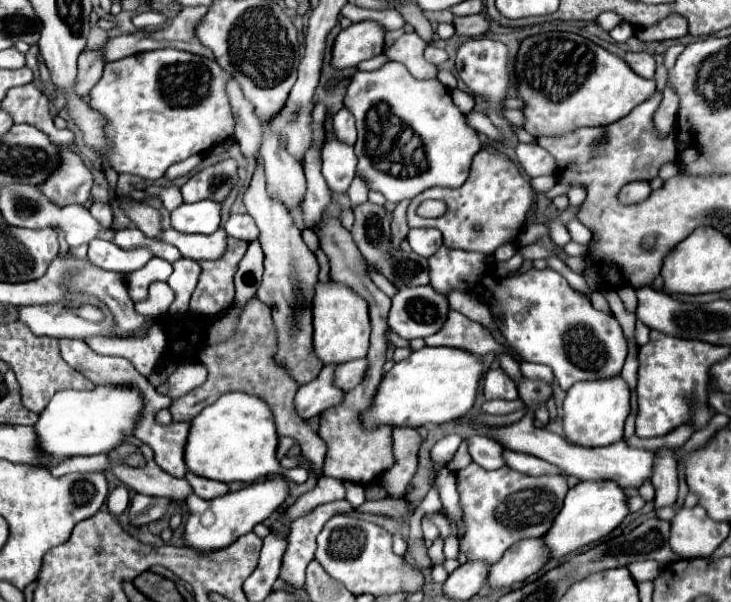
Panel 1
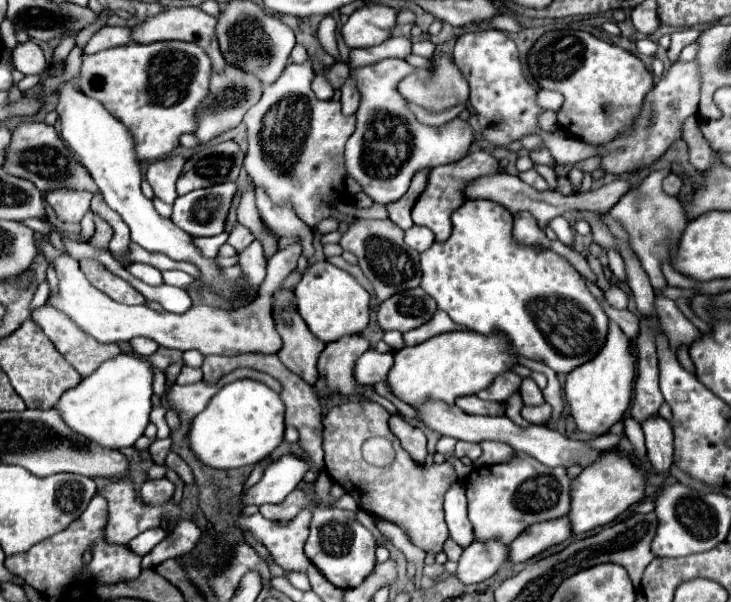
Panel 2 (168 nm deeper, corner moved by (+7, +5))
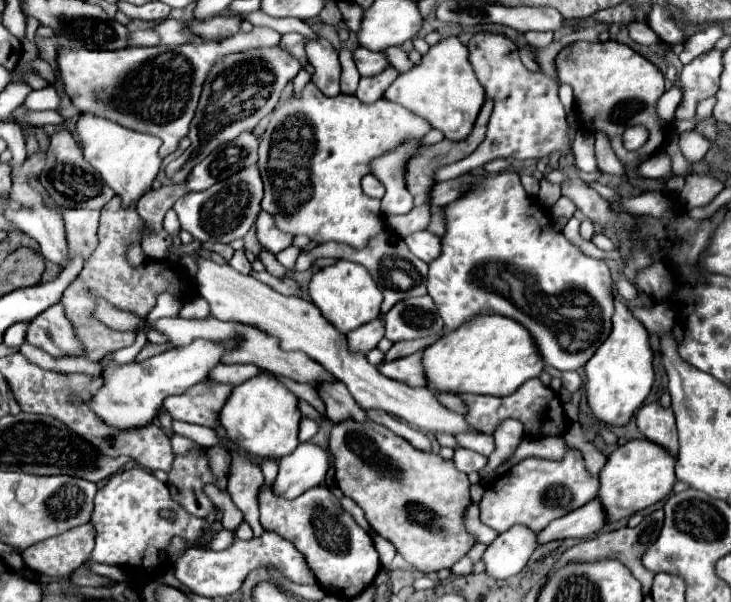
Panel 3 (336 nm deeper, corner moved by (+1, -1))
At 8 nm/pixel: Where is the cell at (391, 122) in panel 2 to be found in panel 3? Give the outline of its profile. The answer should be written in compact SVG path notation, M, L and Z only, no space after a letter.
M410 138L410 142L402 142L402 146L396 146L390 154L382 154L382 158L370 162L370 172L386 186L386 194L380 202L382 214L406 214L412 210L412 198L406 190L406 162L414 158L422 146L420 140Z

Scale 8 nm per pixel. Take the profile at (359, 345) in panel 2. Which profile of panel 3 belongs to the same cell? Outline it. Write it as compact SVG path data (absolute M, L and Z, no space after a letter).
M382 316L376 318L376 322L368 322L366 326L360 326L358 330L350 332L346 338L348 338L350 352L368 354L384 338L384 320L382 320Z

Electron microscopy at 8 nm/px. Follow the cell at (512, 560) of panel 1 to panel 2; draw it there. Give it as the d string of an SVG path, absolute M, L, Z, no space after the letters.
M568 516L556 520L544 520L528 526L512 544L510 544L510 560L526 562L528 558L540 554L542 550L560 544L572 536L572 522Z

